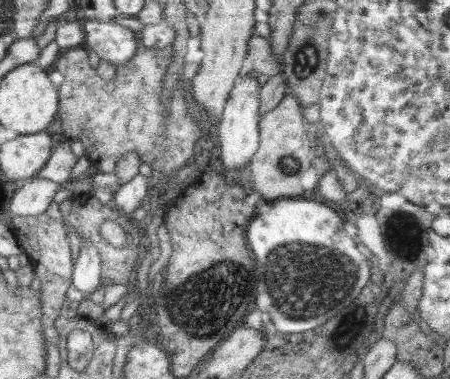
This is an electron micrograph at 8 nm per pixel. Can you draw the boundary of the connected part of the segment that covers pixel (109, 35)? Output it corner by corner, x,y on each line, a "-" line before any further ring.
81,19
81,25
86,35
84,47
117,69
119,65
131,60
139,50
137,33
116,22

